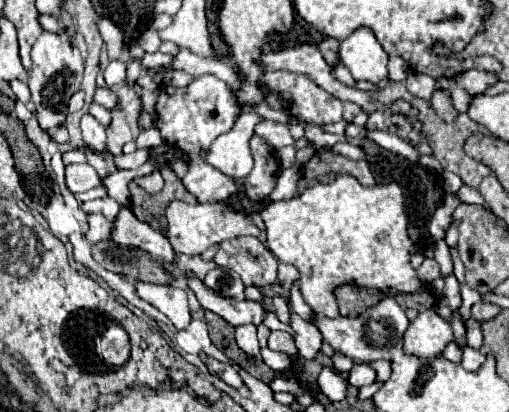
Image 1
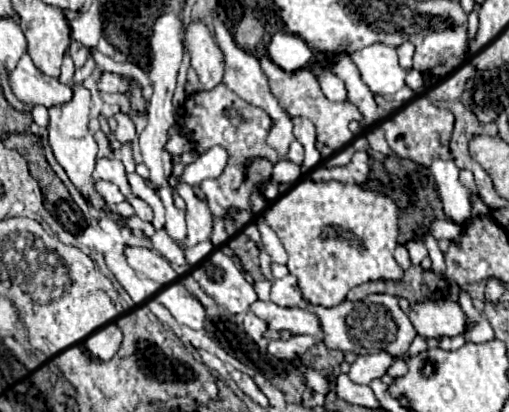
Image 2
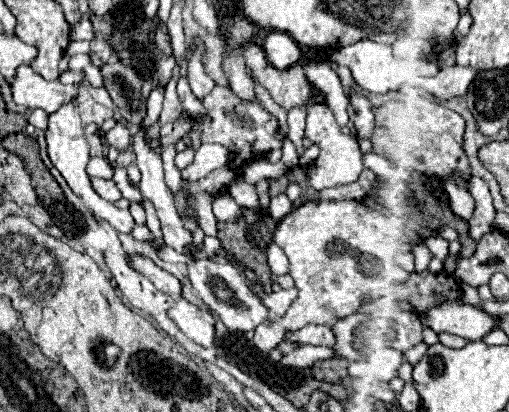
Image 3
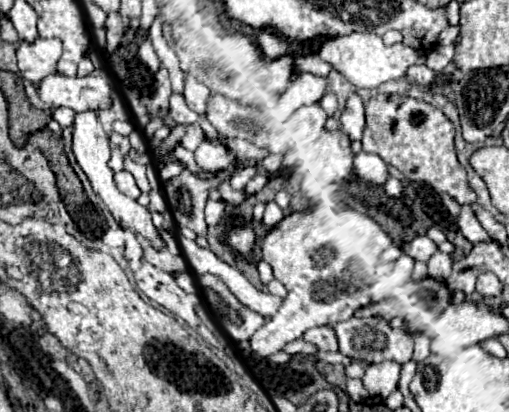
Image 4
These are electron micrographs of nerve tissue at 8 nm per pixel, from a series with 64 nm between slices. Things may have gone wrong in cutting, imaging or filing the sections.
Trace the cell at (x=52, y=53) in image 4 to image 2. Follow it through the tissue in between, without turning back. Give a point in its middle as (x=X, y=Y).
(x=9, y=42)

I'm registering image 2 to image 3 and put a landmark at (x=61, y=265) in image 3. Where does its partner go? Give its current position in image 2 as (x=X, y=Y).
(x=70, y=270)

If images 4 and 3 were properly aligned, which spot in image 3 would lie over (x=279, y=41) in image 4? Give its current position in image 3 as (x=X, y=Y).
(x=290, y=48)

